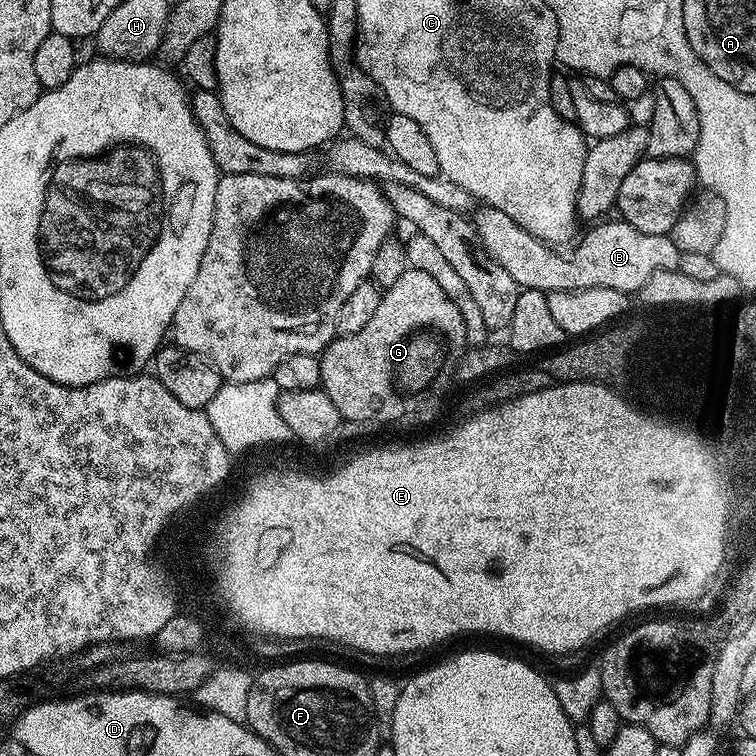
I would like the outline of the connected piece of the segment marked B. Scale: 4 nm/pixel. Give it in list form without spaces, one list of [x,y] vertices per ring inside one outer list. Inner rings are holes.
[[[487,206],[481,209],[474,216],[474,223],[482,246],[494,258],[494,262],[498,262],[502,270],[507,270],[514,282],[518,282],[522,290],[529,288],[549,294],[586,290],[588,287],[610,287],[612,290],[636,294],[650,274],[680,267],[680,252],[674,246],[671,235],[642,234],[642,230],[634,230],[634,226],[630,226],[623,218],[609,219],[589,227],[592,229],[584,237],[581,235],[571,245],[573,248],[569,252],[560,252],[564,250],[557,250],[518,226],[510,214],[502,214],[502,210]]]

